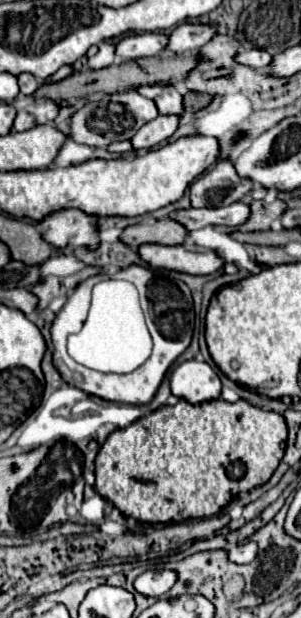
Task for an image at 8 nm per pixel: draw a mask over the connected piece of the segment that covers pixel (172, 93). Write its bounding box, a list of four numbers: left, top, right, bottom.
[155,87,183,115]

